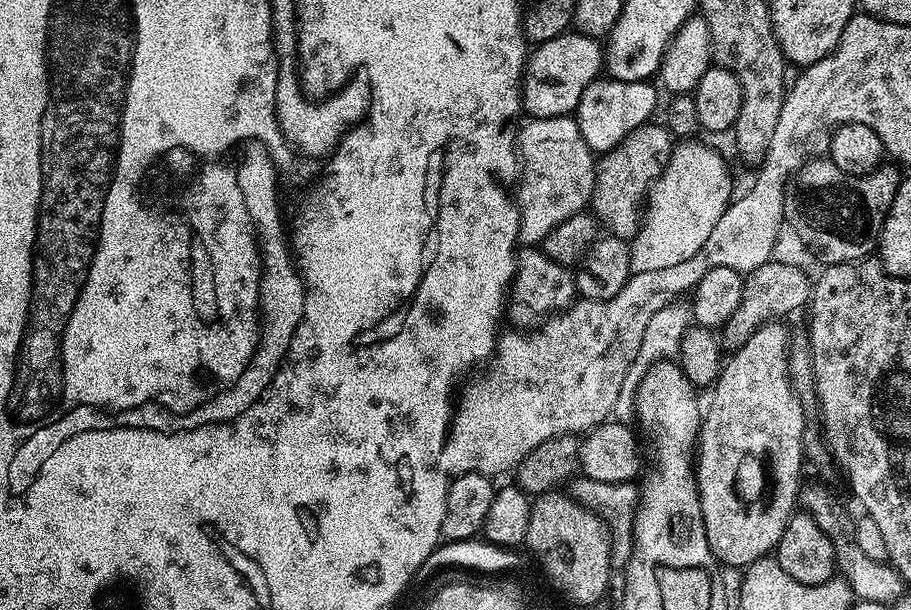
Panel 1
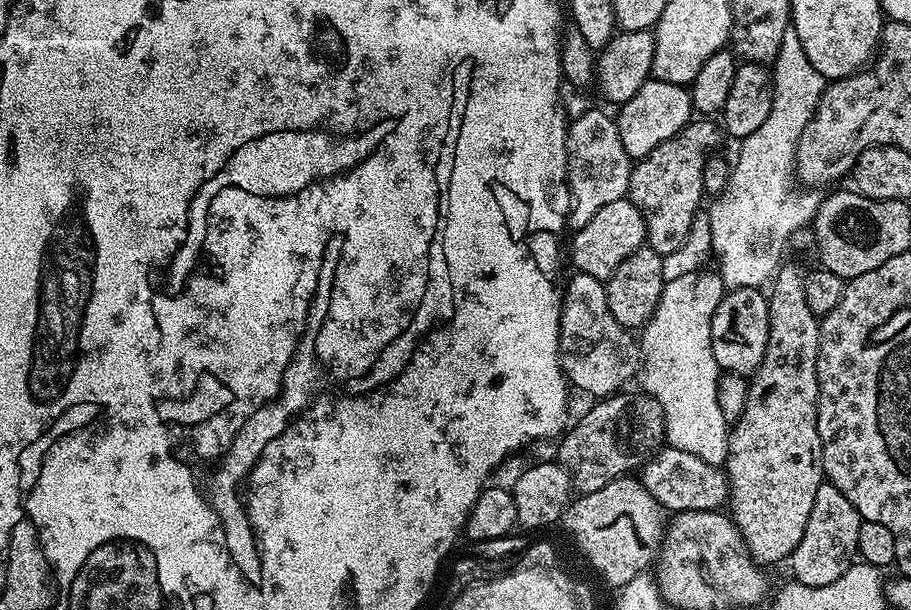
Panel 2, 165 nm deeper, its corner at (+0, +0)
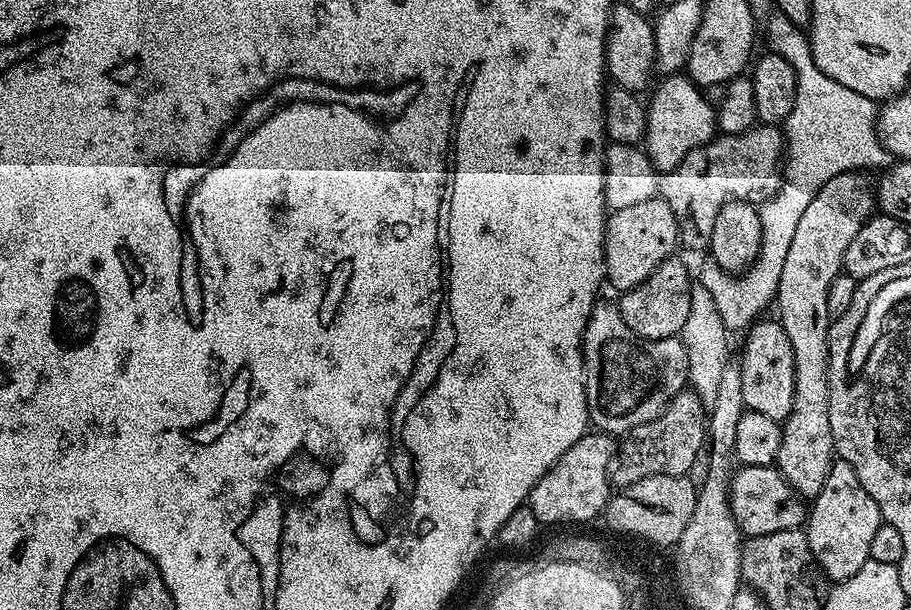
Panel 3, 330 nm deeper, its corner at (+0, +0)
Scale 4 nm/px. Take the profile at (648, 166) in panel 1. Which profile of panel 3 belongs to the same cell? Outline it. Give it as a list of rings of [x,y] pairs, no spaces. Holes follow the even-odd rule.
[[[760,124],[743,132],[740,136],[717,135],[703,148],[690,150],[686,158],[674,170],[663,173],[660,178],[659,199],[665,200],[674,210],[676,221],[680,227],[679,243],[694,251],[700,252],[709,247],[714,234],[714,218],[718,218],[718,210],[728,200],[746,200],[749,202],[763,202],[780,189],[782,179],[782,161],[786,156],[786,141],[784,133],[779,127],[771,124]]]

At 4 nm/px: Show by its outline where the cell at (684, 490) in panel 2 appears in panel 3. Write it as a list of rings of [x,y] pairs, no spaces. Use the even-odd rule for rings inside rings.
[[[743,465],[737,467],[731,473],[728,482],[728,505],[732,507],[732,513],[736,523],[740,525],[741,533],[748,538],[774,534],[787,528],[800,528],[806,520],[805,501],[798,493],[792,491],[792,487],[788,485],[788,479],[775,466]]]

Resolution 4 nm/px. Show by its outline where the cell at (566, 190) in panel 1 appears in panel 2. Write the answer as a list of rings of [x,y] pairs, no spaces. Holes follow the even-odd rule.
[[[598,109],[584,112],[568,126],[568,179],[566,192],[572,195],[572,205],[566,208],[566,224],[575,230],[586,226],[602,206],[618,202],[628,195],[628,183],[632,173],[632,161],[626,154],[626,146],[618,134],[615,119]]]

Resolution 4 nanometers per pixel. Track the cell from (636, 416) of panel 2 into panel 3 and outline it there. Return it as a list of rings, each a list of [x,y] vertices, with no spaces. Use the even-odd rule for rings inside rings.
[[[685,390],[672,399],[669,407],[658,418],[649,424],[633,428],[623,437],[624,456],[628,459],[628,468],[637,477],[653,476],[654,474],[670,474],[671,476],[688,476],[691,468],[695,466],[704,444],[706,448],[706,404],[699,399],[692,390]]]

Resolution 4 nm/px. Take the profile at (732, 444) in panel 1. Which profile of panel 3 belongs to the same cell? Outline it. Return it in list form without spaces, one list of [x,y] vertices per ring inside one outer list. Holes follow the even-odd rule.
[[[843,172],[830,178],[830,182],[826,182],[826,186],[818,190],[818,194],[814,194],[814,202],[806,206],[806,214],[802,214],[798,226],[794,229],[794,238],[790,242],[786,262],[782,265],[782,278],[778,282],[774,301],[775,307],[777,309],[780,307],[778,313],[780,325],[786,330],[786,338],[790,338],[790,346],[794,350],[794,402],[792,413],[782,424],[781,445],[778,446],[774,464],[788,479],[792,491],[802,498],[814,498],[818,495],[826,482],[826,474],[834,462],[828,401],[827,334],[830,317],[826,306],[826,294],[830,294],[830,282],[834,282],[834,278],[841,275],[844,255],[850,242],[854,242],[854,234],[862,230],[862,226],[867,220],[872,219],[878,208],[873,185],[870,180],[868,184],[864,176],[867,175],[860,172]]]

